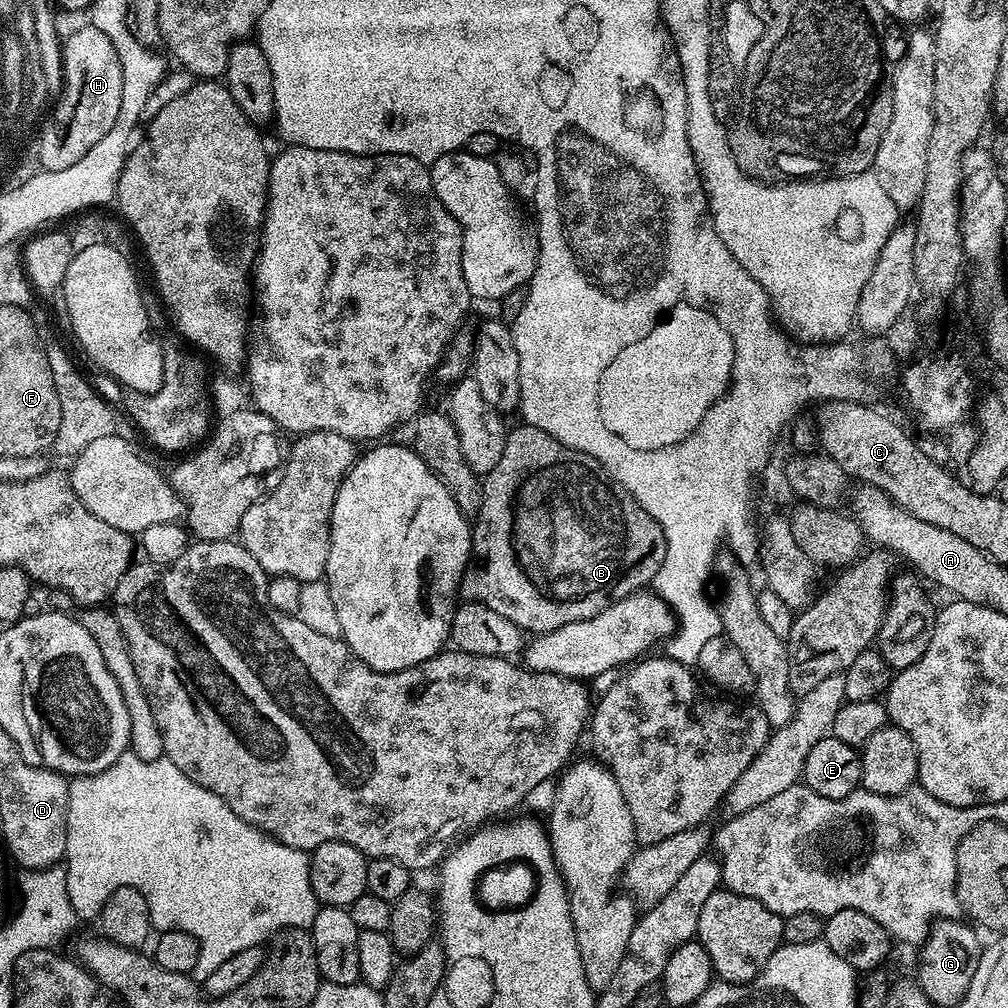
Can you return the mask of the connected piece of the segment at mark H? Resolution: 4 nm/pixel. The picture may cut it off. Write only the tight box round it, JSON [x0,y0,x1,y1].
[42,26,122,170]

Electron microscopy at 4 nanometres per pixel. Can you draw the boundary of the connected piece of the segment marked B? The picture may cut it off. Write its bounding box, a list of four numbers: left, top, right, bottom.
[460,422,666,634]

